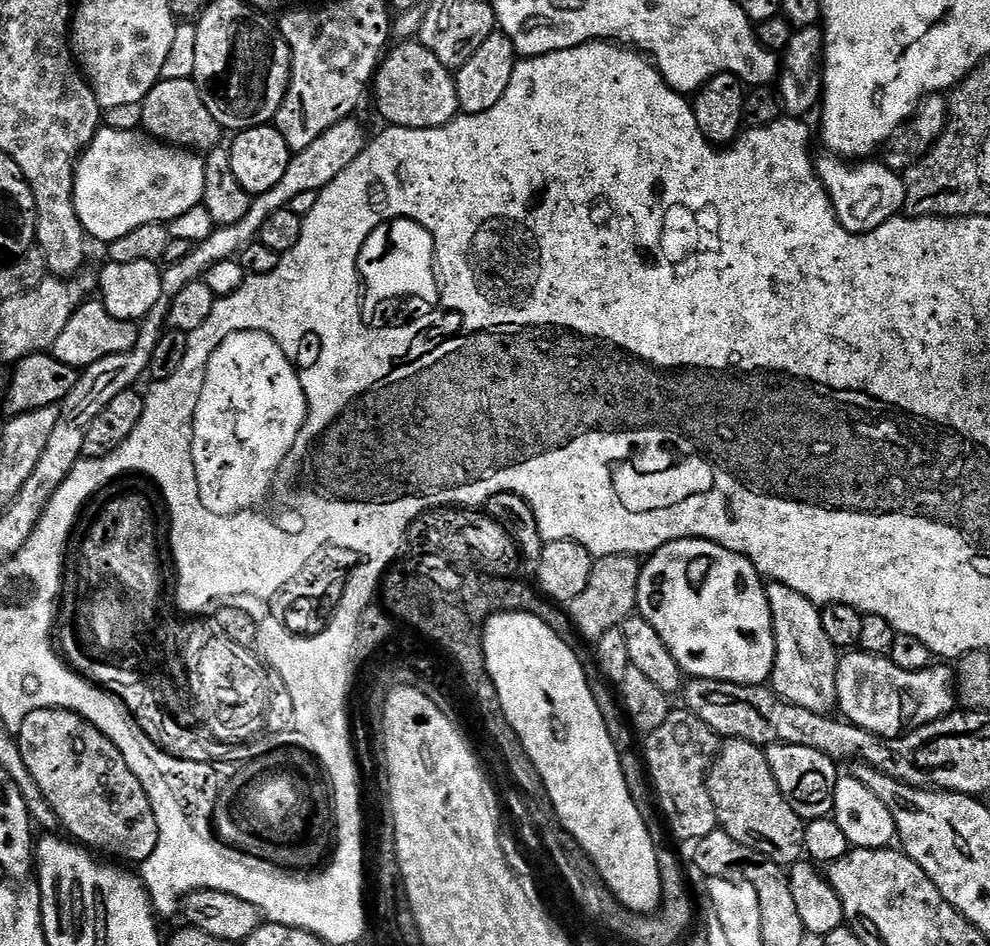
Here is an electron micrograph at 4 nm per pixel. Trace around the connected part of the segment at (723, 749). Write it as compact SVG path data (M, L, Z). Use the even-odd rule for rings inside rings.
M725 739L708 770L708 789L714 802L717 825L730 834L734 842L742 842L742 846L766 854L766 858L781 866L791 866L805 855L806 822L796 813L794 806L786 802L782 790L778 790L767 751L761 745Z

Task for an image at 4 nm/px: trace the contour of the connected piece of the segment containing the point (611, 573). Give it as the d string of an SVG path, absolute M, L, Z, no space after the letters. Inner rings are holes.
M622 554L601 556L593 563L586 590L582 590L578 598L566 605L566 611L572 617L572 627L585 641L597 642L606 631L621 627L625 618L637 611L636 599L641 567L641 561L637 557Z

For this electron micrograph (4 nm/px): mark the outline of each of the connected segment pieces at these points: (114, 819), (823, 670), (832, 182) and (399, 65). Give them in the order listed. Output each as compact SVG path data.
M39 708L24 719L18 730L18 739L26 770L34 774L38 790L46 794L46 802L50 802L57 821L62 828L64 824L63 831L73 841L97 853L109 852L110 855L121 856L124 860L143 862L150 858L150 854L154 854L160 841L160 827L152 802L142 782L126 762L122 750L118 750L118 746L102 730L98 730L98 726L65 708Z
M772 582L767 585L770 614L774 626L774 642L776 643L776 657L770 687L782 699L794 706L802 706L802 710L831 713L837 707L836 695L838 682L836 681L836 665L838 663L838 649L830 642L826 630L822 630L820 608L811 604L798 590L790 590L790 586Z
M823 155L815 157L816 175L819 176L843 228L851 232L873 232L878 230L878 226L903 213L906 186L903 175L897 169L888 167L884 162L875 164L877 161L872 158L851 164L838 156Z
M400 42L395 46L381 59L374 77L376 108L383 123L394 128L437 128L455 120L460 103L450 69L419 42Z

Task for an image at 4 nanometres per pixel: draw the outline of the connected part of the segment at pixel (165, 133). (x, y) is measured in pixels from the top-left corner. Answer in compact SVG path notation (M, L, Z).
M160 79L142 102L142 128L147 135L169 146L186 148L197 154L207 154L221 147L223 140L220 139L226 136L218 118L214 118L206 102L202 102L202 94L193 79Z

